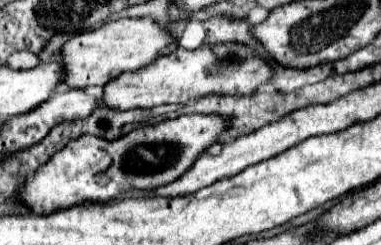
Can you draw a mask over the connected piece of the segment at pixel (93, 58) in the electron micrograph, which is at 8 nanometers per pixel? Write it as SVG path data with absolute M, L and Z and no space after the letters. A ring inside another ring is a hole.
M119 19L101 25L99 29L79 33L63 43L59 57L63 63L63 83L71 89L85 89L89 85L103 87L123 71L133 71L153 63L161 49L171 43L171 35L165 27L151 19Z

